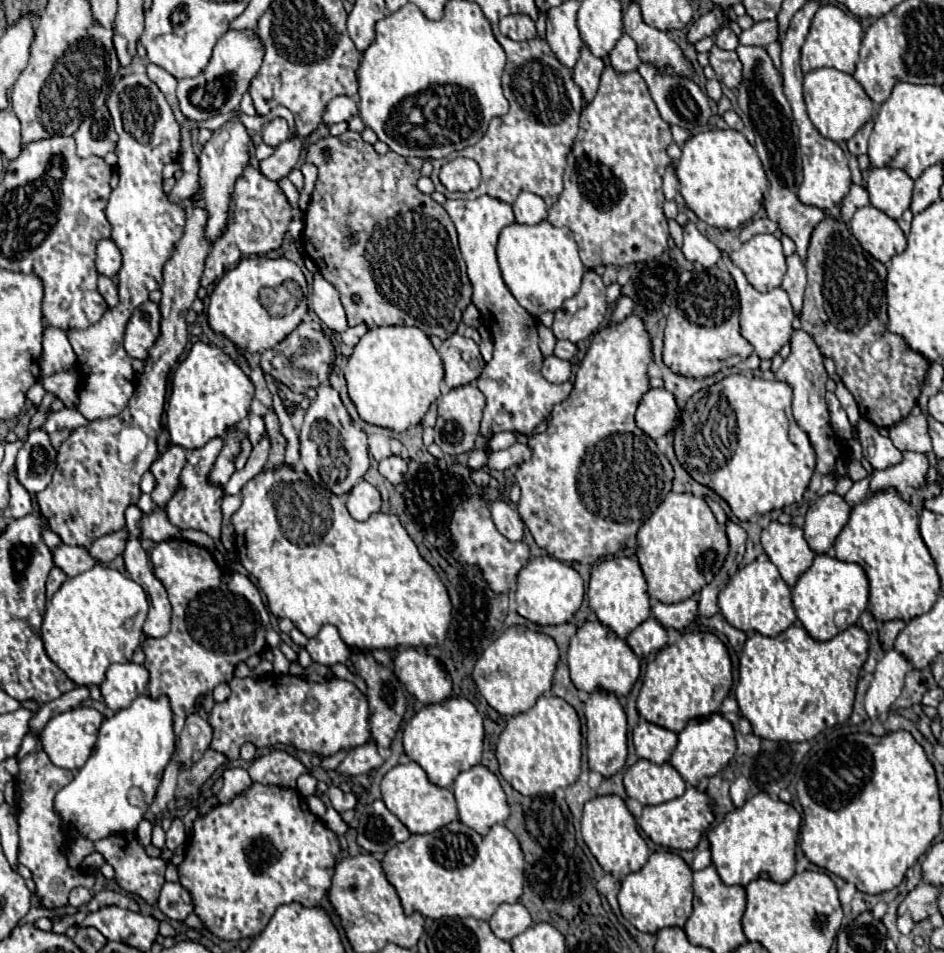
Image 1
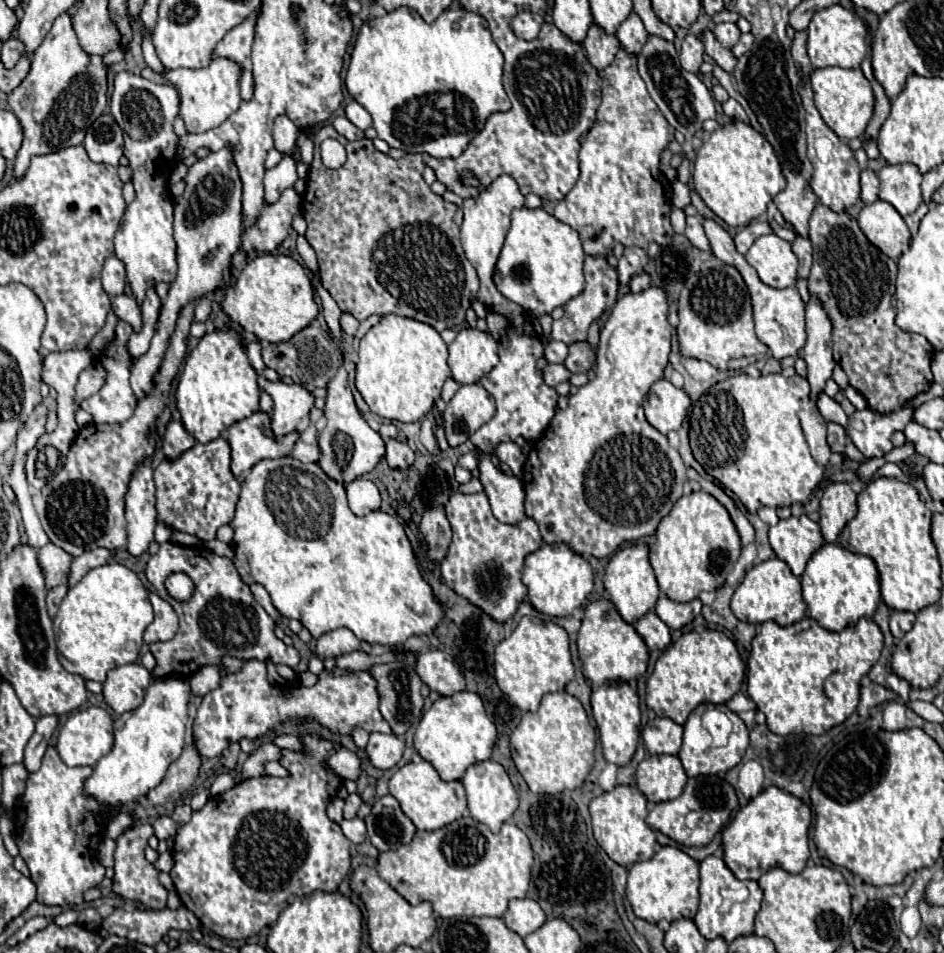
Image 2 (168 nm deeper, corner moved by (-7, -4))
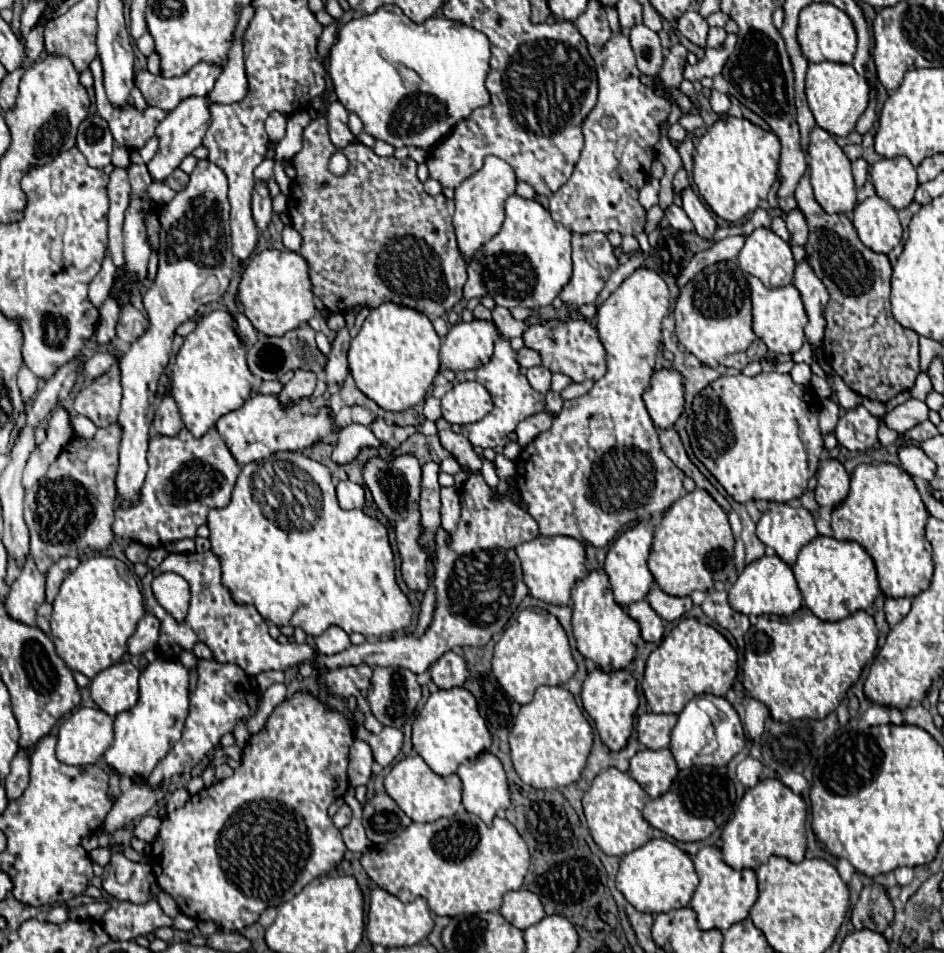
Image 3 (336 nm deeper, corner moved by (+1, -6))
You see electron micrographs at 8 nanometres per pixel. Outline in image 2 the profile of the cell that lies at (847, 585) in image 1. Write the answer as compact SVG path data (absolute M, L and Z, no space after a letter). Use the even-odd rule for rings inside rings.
M824 544L816 550L800 582L810 616L826 630L840 632L848 622L856 622L862 616L870 618L880 604L880 580L874 560L864 554L854 554L840 544Z

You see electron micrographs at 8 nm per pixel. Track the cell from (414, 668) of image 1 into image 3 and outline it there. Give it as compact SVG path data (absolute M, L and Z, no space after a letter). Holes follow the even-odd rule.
M446 652L444 656L440 656L430 666L430 678L442 690L450 690L450 688L462 686L464 680L466 680L466 676L468 676L466 662L456 652Z

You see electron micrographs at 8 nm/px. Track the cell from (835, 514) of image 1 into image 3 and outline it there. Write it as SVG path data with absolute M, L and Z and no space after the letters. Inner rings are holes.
M822 460L816 484L816 502L820 508L836 508L848 496L850 474L838 460Z

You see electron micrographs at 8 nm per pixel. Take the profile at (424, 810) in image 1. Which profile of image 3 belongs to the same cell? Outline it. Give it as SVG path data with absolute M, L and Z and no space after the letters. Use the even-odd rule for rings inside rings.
M420 756L402 758L394 764L394 768L384 778L384 786L390 798L398 804L400 810L412 820L412 822L434 822L442 816L454 816L462 804L462 782L456 774L450 774L446 778L434 774L428 764Z

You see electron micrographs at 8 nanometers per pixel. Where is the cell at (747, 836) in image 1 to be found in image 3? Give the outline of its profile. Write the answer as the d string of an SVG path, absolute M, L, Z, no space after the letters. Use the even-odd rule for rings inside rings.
M766 778L760 780L754 788L748 788L744 798L738 804L738 810L732 820L726 822L722 828L722 858L724 862L734 868L734 870L756 870L760 864L764 864L770 856L782 856L794 864L804 860L804 850L806 850L806 804L804 800L794 794L790 788L786 788L780 780Z

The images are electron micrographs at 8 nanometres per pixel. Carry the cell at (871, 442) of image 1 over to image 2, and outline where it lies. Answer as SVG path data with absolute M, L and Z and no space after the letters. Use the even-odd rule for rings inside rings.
M908 402L888 414L880 414L872 408L856 410L852 416L848 416L846 432L854 442L854 446L866 458L878 458L894 448L890 436L896 430L906 428L906 424L910 422L910 414L912 414L912 406Z

